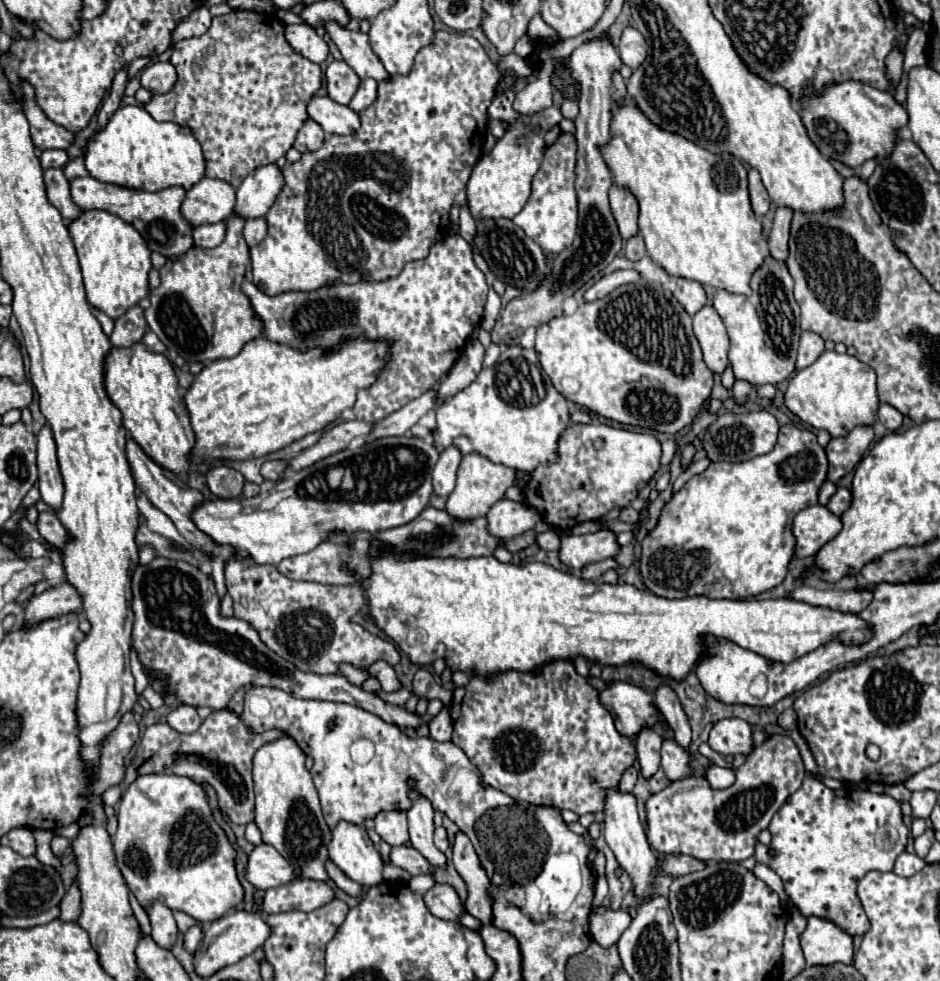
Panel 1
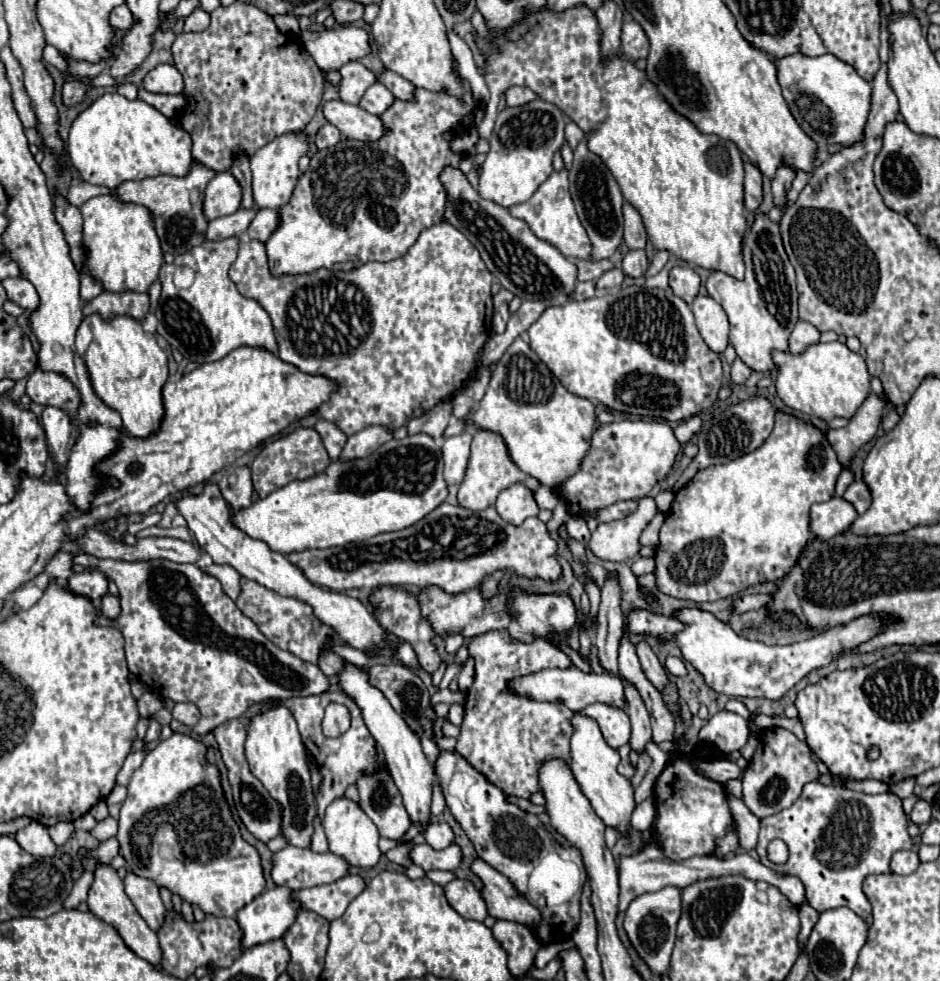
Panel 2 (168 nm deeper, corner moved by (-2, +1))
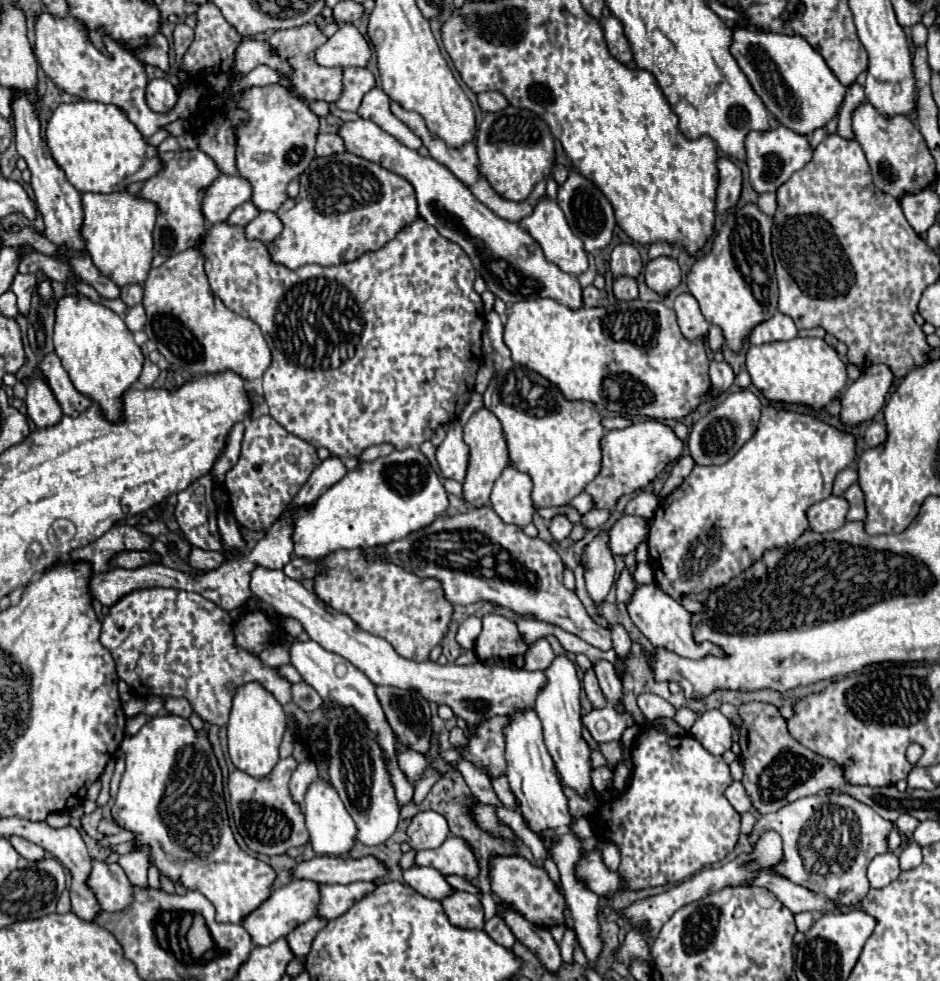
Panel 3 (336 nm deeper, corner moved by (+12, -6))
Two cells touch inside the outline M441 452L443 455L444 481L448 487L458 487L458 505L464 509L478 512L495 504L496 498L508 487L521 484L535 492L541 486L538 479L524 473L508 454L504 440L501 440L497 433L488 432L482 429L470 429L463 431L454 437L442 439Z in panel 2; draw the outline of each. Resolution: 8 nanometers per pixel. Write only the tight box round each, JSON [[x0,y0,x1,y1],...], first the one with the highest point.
[[442,429,472,487],[457,429,541,512]]

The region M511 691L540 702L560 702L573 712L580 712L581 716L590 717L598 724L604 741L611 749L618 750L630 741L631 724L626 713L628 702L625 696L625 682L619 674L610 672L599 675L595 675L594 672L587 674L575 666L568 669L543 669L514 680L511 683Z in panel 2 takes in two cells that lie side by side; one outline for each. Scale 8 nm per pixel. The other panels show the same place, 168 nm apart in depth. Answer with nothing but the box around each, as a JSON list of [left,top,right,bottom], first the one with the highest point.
[[511,666,628,712],[579,703,631,750]]

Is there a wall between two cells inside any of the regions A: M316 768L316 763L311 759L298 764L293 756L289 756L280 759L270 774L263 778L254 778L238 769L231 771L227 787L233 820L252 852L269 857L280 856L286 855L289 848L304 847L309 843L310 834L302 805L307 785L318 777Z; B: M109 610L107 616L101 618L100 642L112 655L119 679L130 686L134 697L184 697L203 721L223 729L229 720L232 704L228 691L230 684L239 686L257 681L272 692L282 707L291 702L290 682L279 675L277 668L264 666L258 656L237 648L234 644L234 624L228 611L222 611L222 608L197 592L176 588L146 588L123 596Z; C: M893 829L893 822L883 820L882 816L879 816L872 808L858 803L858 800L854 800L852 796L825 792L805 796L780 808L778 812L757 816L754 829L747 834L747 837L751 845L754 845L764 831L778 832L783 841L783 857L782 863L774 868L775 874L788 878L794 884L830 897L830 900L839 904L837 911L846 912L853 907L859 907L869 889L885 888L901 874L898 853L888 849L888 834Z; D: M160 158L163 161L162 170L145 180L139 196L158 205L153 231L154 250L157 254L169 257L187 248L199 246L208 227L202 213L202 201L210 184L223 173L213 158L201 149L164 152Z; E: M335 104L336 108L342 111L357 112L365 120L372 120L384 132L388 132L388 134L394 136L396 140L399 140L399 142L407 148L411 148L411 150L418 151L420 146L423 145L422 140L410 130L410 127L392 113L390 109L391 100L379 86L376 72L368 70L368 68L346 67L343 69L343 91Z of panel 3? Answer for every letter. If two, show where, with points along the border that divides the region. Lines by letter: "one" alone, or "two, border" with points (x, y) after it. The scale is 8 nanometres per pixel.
A: two, border (297, 763), (291, 773), (288, 788), (291, 797), (301, 805)
B: one
C: two, border (888, 851), (878, 853), (866, 865), (866, 878), (870, 888)
D: one
E: two, border (378, 86), (372, 87), (363, 96), (357, 111)

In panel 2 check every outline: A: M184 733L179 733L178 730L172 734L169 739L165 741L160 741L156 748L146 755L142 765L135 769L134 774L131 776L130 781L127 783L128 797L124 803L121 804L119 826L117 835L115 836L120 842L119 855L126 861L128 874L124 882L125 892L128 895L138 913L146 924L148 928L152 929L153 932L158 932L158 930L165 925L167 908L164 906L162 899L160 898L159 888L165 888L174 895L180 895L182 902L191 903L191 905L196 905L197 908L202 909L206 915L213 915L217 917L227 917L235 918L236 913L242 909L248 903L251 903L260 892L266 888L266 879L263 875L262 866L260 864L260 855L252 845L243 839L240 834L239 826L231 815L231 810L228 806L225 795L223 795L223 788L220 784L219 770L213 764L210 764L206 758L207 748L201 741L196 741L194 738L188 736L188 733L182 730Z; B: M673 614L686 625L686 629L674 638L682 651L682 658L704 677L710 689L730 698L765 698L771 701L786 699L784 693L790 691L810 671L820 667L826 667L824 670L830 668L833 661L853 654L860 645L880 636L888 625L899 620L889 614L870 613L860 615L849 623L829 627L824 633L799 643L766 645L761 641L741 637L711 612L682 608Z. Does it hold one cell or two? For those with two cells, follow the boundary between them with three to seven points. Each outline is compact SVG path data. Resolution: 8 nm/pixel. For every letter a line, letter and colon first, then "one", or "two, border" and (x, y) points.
A: two, border (128, 872), (143, 876), (159, 887)
B: one

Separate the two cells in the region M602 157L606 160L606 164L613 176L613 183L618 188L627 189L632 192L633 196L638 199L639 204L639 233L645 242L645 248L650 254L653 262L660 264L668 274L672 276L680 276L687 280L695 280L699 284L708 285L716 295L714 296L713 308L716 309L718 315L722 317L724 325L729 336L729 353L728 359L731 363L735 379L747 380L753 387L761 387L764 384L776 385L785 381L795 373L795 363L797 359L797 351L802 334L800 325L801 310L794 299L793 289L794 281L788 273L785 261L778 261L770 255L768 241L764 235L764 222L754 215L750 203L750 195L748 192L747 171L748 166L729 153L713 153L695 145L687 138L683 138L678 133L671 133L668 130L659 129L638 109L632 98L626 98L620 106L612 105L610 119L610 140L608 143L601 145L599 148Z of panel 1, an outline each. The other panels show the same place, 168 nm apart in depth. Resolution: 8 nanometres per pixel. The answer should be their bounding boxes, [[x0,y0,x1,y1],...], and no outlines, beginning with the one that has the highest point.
[[599,97,770,294],[713,255,802,387]]

